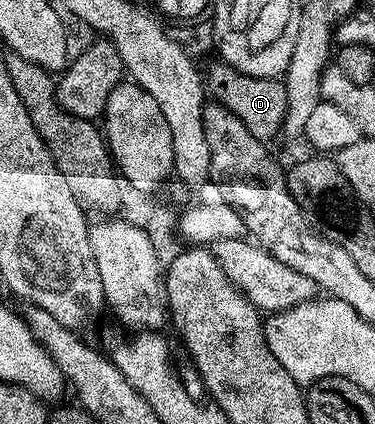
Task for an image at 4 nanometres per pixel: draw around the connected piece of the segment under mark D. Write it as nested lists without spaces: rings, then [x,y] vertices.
[[[216,62],[207,72],[207,92],[216,103],[222,104],[247,130],[262,142],[269,142],[276,132],[280,133],[285,126],[287,114],[287,90],[280,79],[272,76],[248,76],[237,72],[224,62]]]

